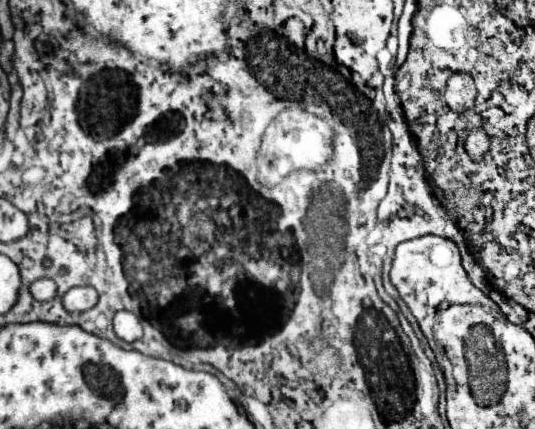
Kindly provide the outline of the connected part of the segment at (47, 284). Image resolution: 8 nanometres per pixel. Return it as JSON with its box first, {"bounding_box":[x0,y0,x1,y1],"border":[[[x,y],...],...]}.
{"bounding_box":[31,278,57,302],"border":[[[49,278],[37,280],[37,282],[33,282],[33,286],[31,286],[31,294],[33,294],[33,298],[39,300],[39,302],[51,300],[51,298],[57,296],[57,284],[55,284],[53,280],[49,280]]]}

